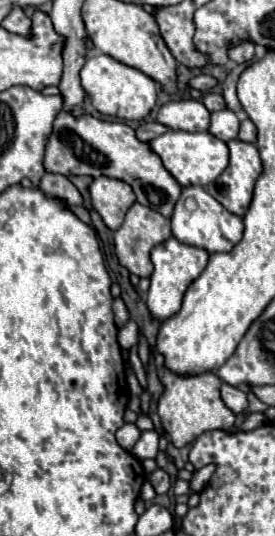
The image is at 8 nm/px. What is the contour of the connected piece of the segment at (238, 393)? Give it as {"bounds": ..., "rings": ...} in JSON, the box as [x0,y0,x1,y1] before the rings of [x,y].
{"bounds":[221,383,249,415],"rings":[[[223,383],[223,385],[221,385],[221,397],[223,397],[225,405],[227,405],[235,415],[245,413],[245,411],[247,411],[247,407],[249,407],[247,395],[245,395],[241,389],[233,387],[233,385]]]}

